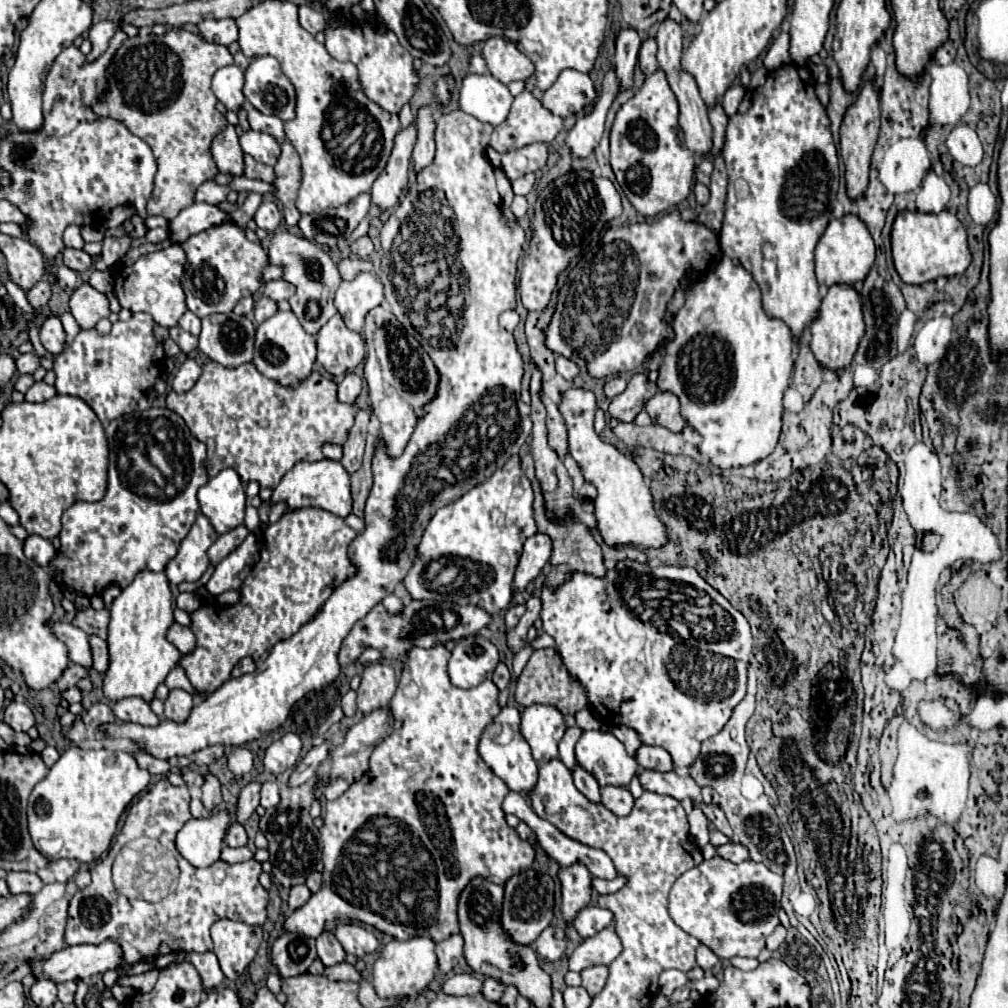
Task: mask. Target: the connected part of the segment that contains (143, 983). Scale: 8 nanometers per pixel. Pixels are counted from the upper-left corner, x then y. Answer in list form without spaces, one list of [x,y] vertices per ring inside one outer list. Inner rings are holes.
[[[154,967],[154,969],[146,971],[146,973],[142,973],[142,975],[122,976],[118,979],[117,984],[122,986],[134,985],[136,991],[140,991],[140,993],[148,993],[148,991],[154,987],[154,983],[156,983],[158,973],[160,973],[160,969]]]

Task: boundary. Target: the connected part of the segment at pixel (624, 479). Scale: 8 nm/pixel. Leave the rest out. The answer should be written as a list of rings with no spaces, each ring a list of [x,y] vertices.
[[[570,387],[560,395],[558,405],[566,427],[568,427],[568,443],[570,455],[580,465],[584,479],[598,489],[596,497],[596,519],[598,529],[608,545],[632,545],[638,549],[644,547],[662,547],[666,543],[666,529],[662,529],[662,521],[652,507],[650,489],[632,459],[616,451],[616,447],[604,443],[594,431],[594,411],[596,397],[588,389]]]

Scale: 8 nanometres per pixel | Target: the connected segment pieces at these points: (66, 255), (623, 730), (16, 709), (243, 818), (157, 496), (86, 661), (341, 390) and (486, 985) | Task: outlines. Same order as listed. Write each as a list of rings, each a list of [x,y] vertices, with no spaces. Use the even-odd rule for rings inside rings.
[[[64,249],[62,251],[62,261],[66,267],[82,273],[86,271],[90,265],[92,265],[92,257],[84,251],[78,251],[78,249]]]
[[[620,725],[620,727],[614,727],[612,729],[612,733],[624,743],[624,747],[626,747],[626,751],[628,751],[628,755],[632,755],[632,757],[636,757],[636,751],[638,751],[638,747],[642,745],[642,741],[640,741],[640,737],[638,737],[638,733],[634,733],[634,729],[630,729],[630,727],[624,727],[624,725]]]
[[[12,701],[12,703],[4,709],[4,721],[6,721],[14,731],[28,731],[30,727],[36,725],[30,707],[24,705],[24,703],[18,703],[18,701]]]
[[[252,781],[240,791],[240,797],[238,797],[238,803],[236,803],[236,821],[240,825],[246,825],[250,815],[260,805],[260,787],[262,787],[260,783]]]
[[[151,407],[144,411],[141,417],[146,420],[154,420],[159,417],[165,417],[172,424],[181,427],[185,437],[182,439],[152,439],[154,445],[162,445],[164,441],[168,441],[166,449],[162,449],[162,459],[144,459],[146,455],[142,455],[142,459],[130,459],[128,457],[128,443],[122,443],[120,437],[130,437],[128,433],[128,423],[124,419],[118,421],[110,421],[110,425],[106,425],[106,433],[108,433],[108,441],[110,441],[110,465],[108,465],[108,491],[104,495],[104,499],[96,501],[96,503],[84,503],[78,501],[74,503],[70,509],[64,511],[62,515],[62,533],[60,533],[60,551],[56,553],[50,569],[54,579],[80,593],[86,597],[92,595],[102,595],[104,589],[116,585],[120,589],[128,587],[132,583],[132,579],[136,577],[136,573],[140,571],[162,571],[166,567],[166,563],[174,557],[174,553],[178,551],[180,541],[186,537],[186,533],[190,531],[196,513],[200,509],[196,493],[198,489],[208,481],[206,475],[206,445],[200,443],[198,439],[194,439],[190,434],[184,420],[176,413],[167,408]]]
[[[62,621],[50,623],[50,629],[52,629],[52,633],[54,633],[62,643],[66,643],[70,661],[74,661],[76,665],[82,665],[82,667],[86,667],[86,669],[92,667],[88,635],[86,635],[82,629],[74,627],[74,625],[70,625],[70,623],[62,623]]]
[[[346,373],[344,381],[338,385],[338,401],[342,403],[354,403],[356,397],[360,395],[360,389],[362,389],[362,381],[356,373]]]
[[[490,977],[482,981],[482,995],[484,995],[484,999],[488,999],[488,1001],[500,1001],[502,991],[504,991],[504,985],[500,981],[494,981]]]

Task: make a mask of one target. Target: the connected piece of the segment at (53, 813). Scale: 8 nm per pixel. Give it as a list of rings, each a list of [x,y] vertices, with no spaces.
[[[66,749],[50,767],[48,775],[36,783],[28,799],[28,829],[34,847],[49,860],[96,861],[110,849],[116,825],[126,805],[148,787],[150,773],[138,769],[134,755],[108,749],[88,751]]]

